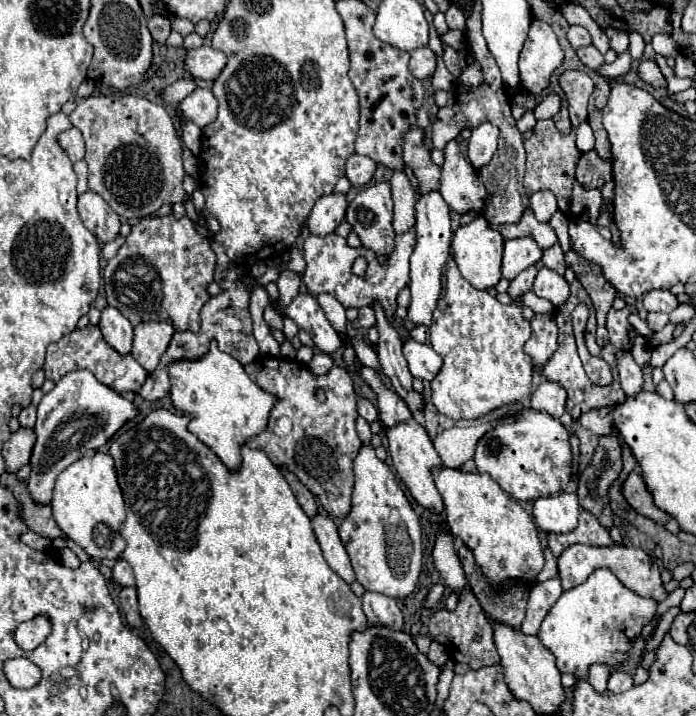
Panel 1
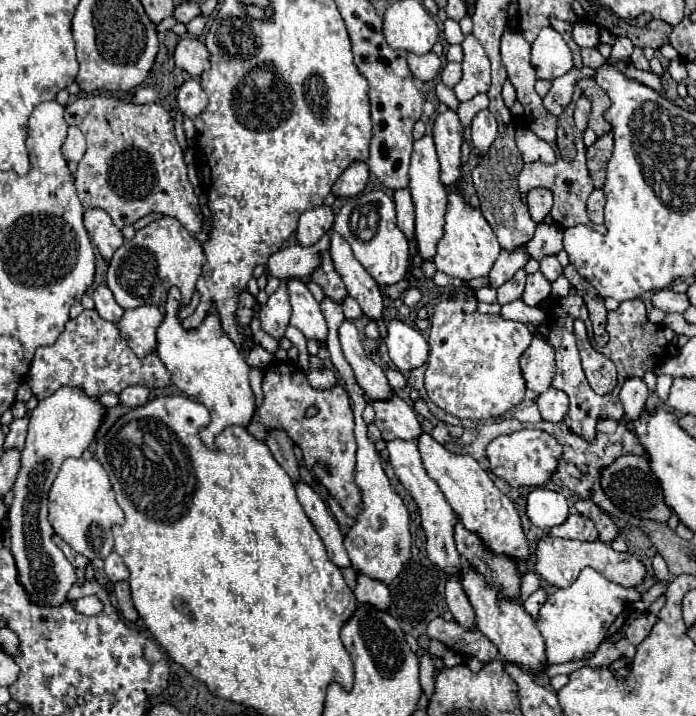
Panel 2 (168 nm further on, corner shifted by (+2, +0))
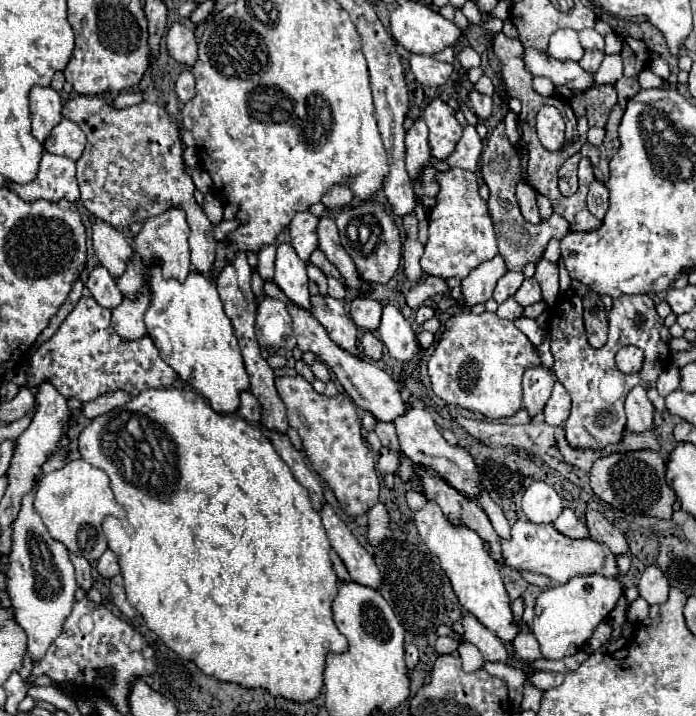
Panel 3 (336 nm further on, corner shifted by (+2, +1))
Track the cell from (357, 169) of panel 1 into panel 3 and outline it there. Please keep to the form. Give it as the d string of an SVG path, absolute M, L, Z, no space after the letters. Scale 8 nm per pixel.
M333 186L333 188L321 198L321 204L325 204L325 208L329 208L329 210L335 210L335 208L347 206L351 200L353 200L353 192L351 192L347 186Z

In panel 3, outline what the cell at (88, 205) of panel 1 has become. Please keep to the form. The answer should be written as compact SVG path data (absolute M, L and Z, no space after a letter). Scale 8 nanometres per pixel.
M97 220L93 224L93 250L101 266L105 266L115 280L123 276L129 256L133 256L133 248L129 246L125 234L103 220Z

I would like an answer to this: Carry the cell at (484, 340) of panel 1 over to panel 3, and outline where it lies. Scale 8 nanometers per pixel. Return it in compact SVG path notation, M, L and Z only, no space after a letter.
M465 310L445 322L443 332L437 338L435 352L429 360L429 376L431 376L433 392L439 398L443 398L447 404L455 404L455 406L467 408L471 412L479 412L487 418L499 420L499 418L513 416L521 408L521 400L523 400L521 378L523 378L525 368L531 368L531 366L541 366L537 348L511 320L499 318L493 312L473 314L473 312Z

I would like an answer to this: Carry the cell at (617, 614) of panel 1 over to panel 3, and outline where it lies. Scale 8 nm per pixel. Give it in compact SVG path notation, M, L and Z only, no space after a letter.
M601 574L577 576L565 584L545 590L535 602L535 622L533 634L541 646L541 654L549 660L561 660L563 656L573 656L591 638L595 626L607 618L607 614L617 604L623 594L623 586L617 578L607 580Z

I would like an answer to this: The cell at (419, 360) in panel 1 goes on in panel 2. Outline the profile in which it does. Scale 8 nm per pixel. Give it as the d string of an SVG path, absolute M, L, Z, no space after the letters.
M393 319L387 323L389 335L385 339L391 361L397 365L401 373L409 373L429 359L429 345L421 331L401 319Z

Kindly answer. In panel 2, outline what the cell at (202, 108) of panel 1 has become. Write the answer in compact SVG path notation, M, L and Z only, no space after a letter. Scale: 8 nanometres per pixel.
M191 79L191 81L185 81L185 83L179 87L177 105L179 105L179 109L183 111L183 115L189 117L189 119L197 119L197 113L203 113L203 111L205 111L207 95L205 95L205 91L201 89L199 81Z

